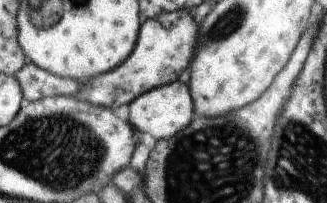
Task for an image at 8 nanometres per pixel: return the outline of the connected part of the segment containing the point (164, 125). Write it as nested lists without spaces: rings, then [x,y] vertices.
[[[180,81],[143,93],[130,104],[129,108],[131,126],[141,133],[149,133],[157,141],[175,136],[181,129],[188,127],[195,116],[196,106],[190,86]]]

